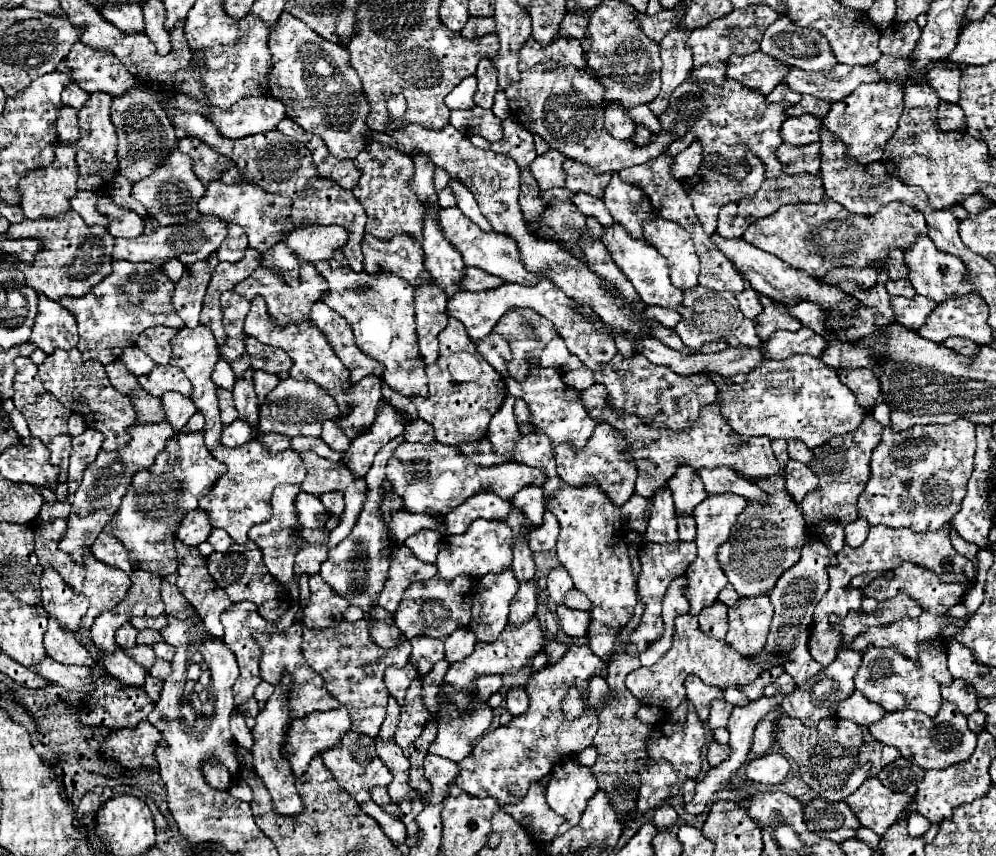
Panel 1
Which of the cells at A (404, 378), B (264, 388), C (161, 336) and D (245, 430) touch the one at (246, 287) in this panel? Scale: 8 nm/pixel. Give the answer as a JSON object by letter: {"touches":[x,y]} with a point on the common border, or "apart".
{"A":{"touches":[323,278]},"B":"apart","C":"apart","D":"apart"}

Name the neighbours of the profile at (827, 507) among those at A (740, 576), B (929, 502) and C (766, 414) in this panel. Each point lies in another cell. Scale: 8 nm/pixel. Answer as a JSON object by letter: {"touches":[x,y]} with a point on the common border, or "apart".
{"A":{"touches":[802,512]},"B":{"touches":[869,473]},"C":{"touches":[841,433]}}

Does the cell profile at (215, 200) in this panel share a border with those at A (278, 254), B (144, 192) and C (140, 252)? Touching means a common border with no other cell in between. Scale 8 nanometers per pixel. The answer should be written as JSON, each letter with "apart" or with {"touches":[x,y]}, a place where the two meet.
{"A":{"touches":[271,246]},"B":{"touches":[199,198]},"C":{"touches":[215,216]}}

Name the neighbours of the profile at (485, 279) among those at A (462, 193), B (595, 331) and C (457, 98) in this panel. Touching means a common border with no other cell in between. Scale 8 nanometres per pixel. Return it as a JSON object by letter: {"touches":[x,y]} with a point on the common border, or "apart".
{"A":"apart","B":{"touches":[481,290]},"C":"apart"}

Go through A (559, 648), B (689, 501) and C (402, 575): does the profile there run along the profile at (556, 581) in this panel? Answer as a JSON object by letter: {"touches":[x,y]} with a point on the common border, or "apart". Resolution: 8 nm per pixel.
{"A":"apart","B":"apart","C":"apart"}

